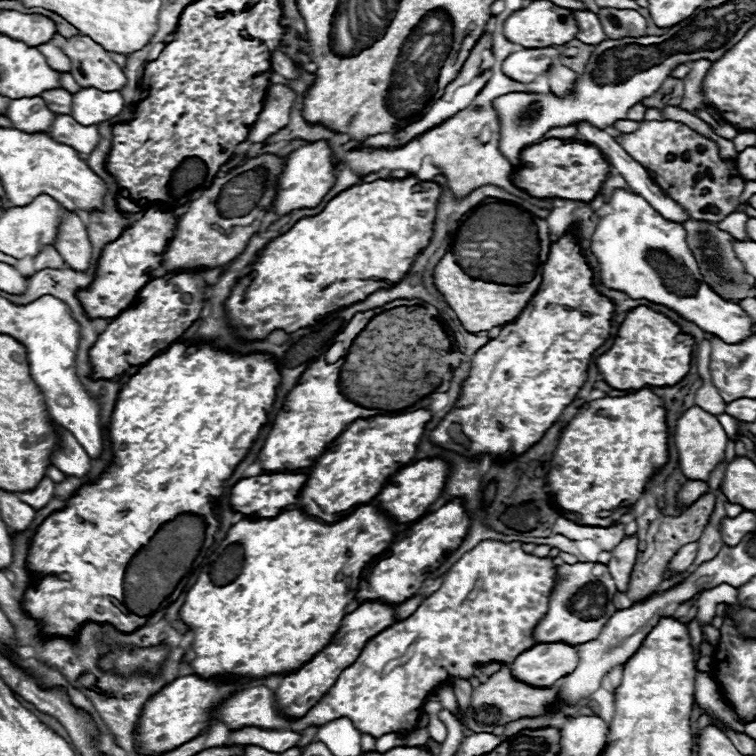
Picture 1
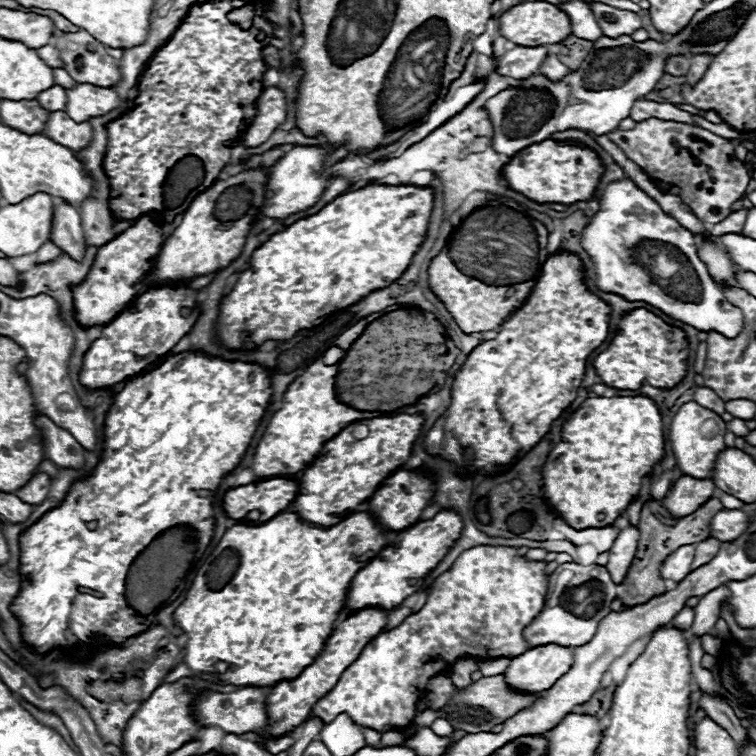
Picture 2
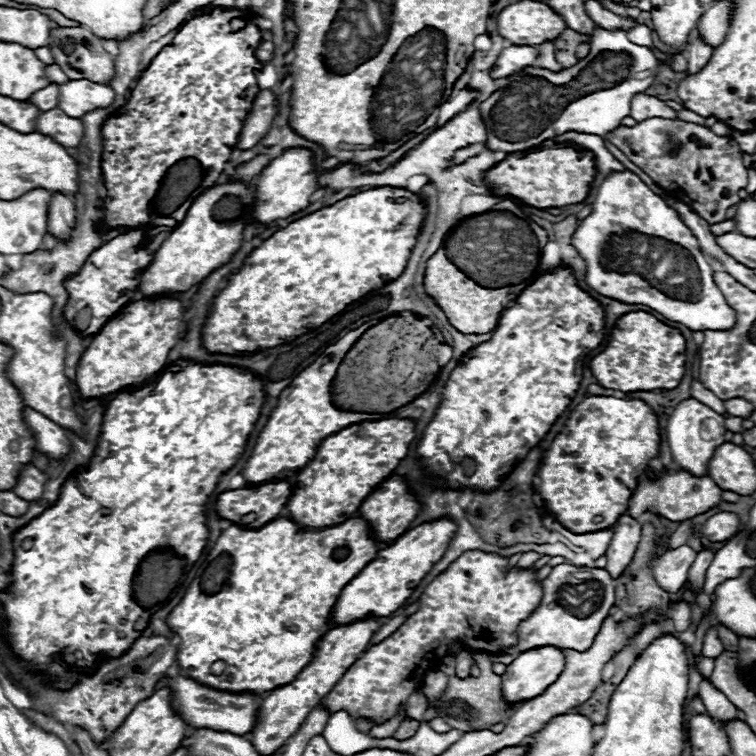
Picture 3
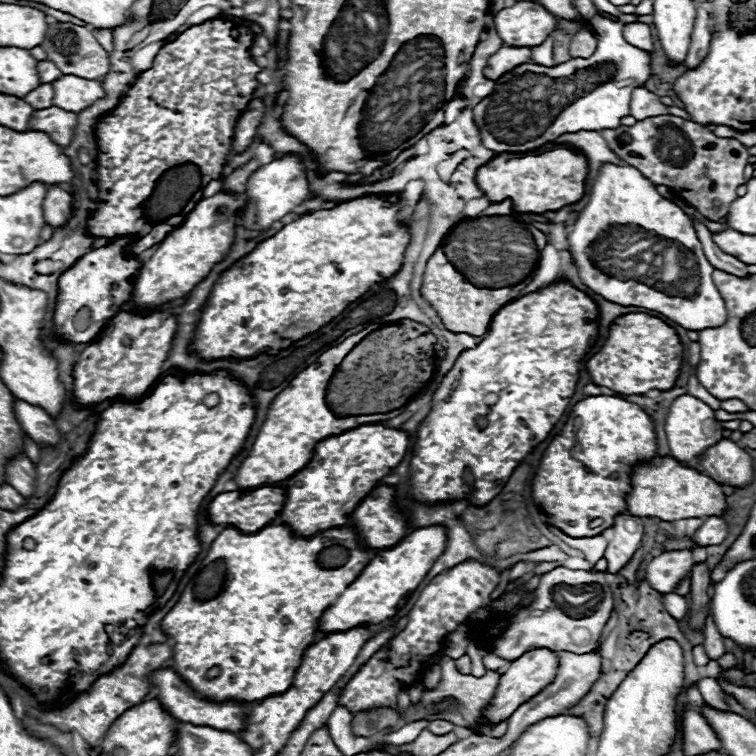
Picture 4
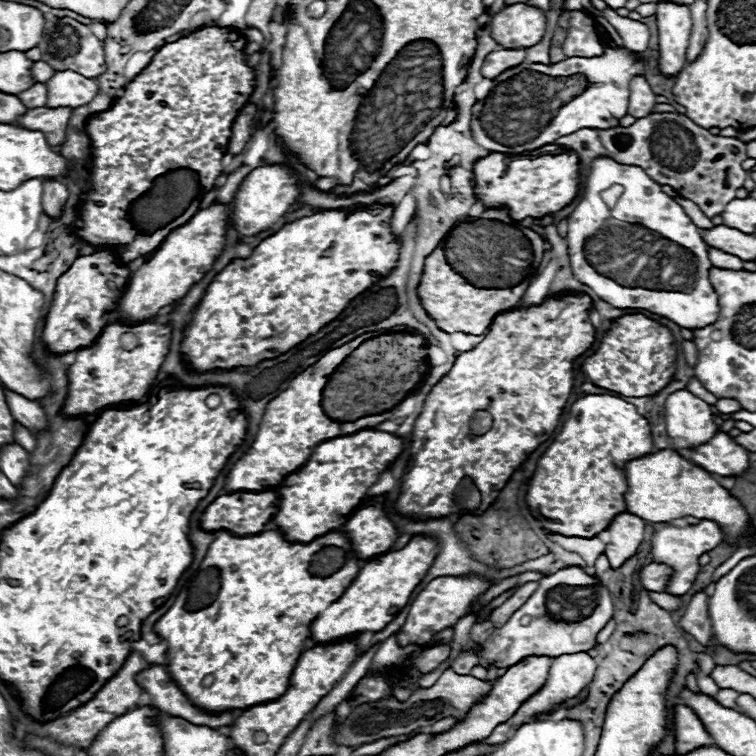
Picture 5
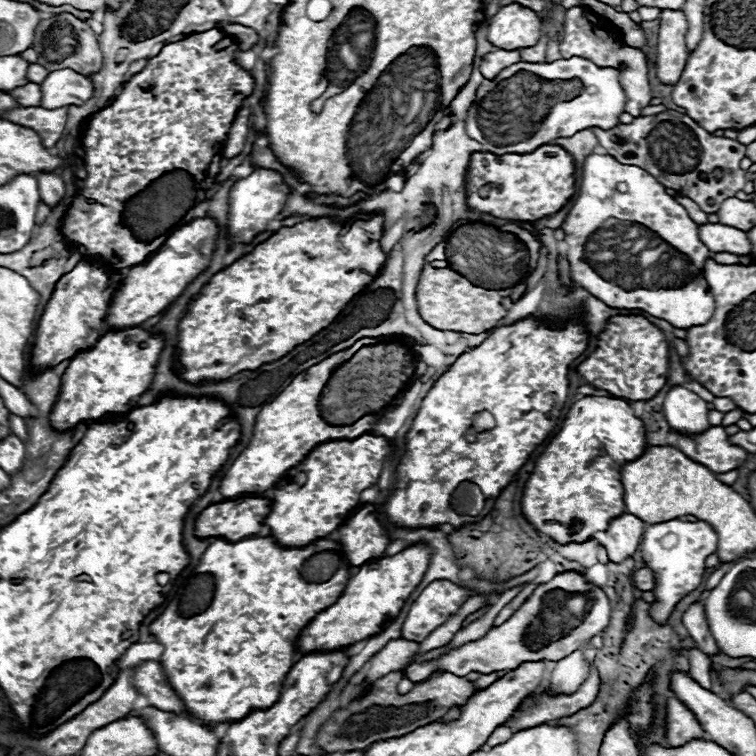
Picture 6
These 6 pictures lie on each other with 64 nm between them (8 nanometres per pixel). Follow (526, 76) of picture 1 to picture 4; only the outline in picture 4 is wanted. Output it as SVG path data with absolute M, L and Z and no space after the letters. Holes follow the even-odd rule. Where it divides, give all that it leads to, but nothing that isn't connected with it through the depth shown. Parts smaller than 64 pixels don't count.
M502 46L490 56L484 68L484 76L496 80L498 76L502 76L502 72L510 72L510 68L516 68L518 64L526 64L526 60L530 60L530 48Z

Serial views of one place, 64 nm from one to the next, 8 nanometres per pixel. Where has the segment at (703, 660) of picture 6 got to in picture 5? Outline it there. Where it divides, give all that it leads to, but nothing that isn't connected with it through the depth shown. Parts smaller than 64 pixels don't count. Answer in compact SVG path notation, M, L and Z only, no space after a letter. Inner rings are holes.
M696 674L696 680L698 680L698 688L700 688L702 692L706 692L708 696L716 696L718 686L716 686L716 682L714 682L710 676L704 676L704 678L702 678L702 674Z

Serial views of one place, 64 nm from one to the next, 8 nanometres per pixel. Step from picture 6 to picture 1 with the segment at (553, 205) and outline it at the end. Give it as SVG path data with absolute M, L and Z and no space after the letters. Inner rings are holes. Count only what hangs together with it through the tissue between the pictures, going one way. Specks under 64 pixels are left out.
M550 138L532 144L520 152L520 168L512 172L512 182L534 198L562 198L590 202L600 192L600 186L608 174L610 164L596 146L586 142Z

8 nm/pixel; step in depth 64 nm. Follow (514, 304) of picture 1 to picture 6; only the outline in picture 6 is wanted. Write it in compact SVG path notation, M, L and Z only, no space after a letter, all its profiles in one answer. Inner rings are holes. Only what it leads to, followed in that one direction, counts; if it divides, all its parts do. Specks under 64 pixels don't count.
M446 239L442 240L426 256L424 270L420 274L418 286L416 286L416 304L418 312L424 322L428 322L434 328L446 328L452 332L470 332L470 334L482 334L492 330L506 314L506 308L500 304L502 298L510 298L512 302L518 302L526 290L526 282L520 282L514 288L508 290L486 290L480 286L474 286L464 276L454 272L450 266L446 268L432 268L432 260L446 260Z

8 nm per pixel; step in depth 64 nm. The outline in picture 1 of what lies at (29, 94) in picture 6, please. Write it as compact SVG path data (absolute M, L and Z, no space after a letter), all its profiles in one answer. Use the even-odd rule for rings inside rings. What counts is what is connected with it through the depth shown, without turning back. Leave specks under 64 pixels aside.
M54 88L54 90L46 90L40 94L46 102L46 106L56 112L56 114L70 114L72 108L72 94L66 92L64 88Z

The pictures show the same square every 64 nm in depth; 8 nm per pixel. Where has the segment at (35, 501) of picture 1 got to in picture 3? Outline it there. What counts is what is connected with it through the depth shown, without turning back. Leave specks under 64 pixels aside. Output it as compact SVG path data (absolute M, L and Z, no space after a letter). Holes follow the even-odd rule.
M26 464L14 486L14 492L18 492L18 496L22 496L24 500L32 502L42 496L44 482L46 482L46 476L42 476L42 472L34 464Z

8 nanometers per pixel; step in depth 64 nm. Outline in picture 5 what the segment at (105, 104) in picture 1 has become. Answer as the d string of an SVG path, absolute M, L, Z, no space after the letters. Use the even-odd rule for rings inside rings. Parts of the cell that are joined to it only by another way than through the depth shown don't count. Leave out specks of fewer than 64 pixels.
M62 70L56 72L48 82L48 108L78 108L88 104L98 94L98 84L94 78L84 78L78 72Z

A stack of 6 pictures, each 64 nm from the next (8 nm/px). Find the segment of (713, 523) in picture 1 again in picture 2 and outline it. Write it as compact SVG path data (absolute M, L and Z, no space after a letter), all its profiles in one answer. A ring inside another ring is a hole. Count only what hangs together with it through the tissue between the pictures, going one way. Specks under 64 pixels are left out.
M708 538L706 542L698 542L696 544L696 556L694 556L694 564L690 566L692 570L696 570L696 568L700 568L700 566L704 566L704 564L708 564L714 556L716 556L716 552L718 552L718 548L720 548L720 540L714 540L714 538Z

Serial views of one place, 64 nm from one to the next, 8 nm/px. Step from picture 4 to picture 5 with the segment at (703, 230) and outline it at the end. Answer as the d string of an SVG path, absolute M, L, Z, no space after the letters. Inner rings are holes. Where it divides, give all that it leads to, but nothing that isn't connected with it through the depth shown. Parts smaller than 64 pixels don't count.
M708 248L708 258L718 268L744 268L744 262L738 256L726 254L726 252L716 250L716 248Z

